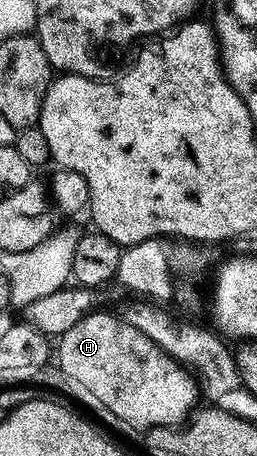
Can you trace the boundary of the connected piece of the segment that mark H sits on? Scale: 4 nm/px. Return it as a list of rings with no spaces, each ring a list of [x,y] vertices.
[[[96,313],[84,314],[69,331],[59,335],[58,365],[62,372],[78,380],[133,431],[181,425],[197,405],[195,377],[154,340],[126,324],[123,317]]]

